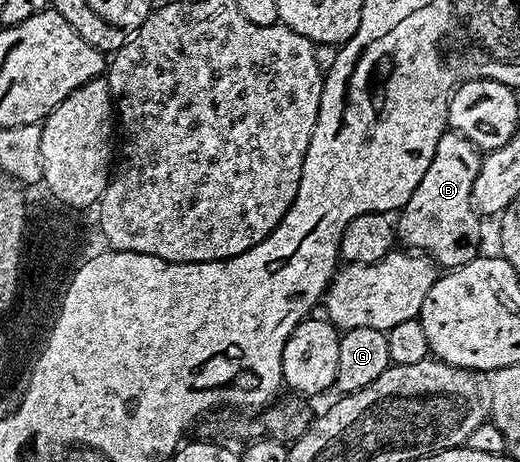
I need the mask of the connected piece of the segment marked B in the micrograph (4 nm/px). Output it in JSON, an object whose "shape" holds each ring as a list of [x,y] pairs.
{"shape":[[[446,130],[441,135],[427,174],[423,174],[419,186],[415,186],[415,194],[411,194],[395,220],[396,239],[400,243],[402,240],[406,249],[428,256],[445,270],[463,267],[479,256],[482,221],[473,207],[473,187],[482,159],[479,149],[459,133]]]}

